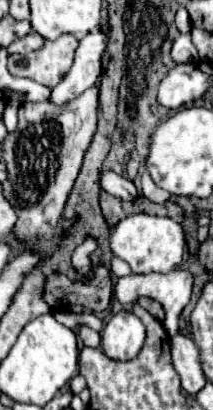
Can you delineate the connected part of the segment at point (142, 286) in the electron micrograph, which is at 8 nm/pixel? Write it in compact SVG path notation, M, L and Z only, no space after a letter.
M185 269L169 273L130 274L121 277L113 291L123 291L123 301L133 303L139 297L151 297L165 309L165 329L173 337L179 329L179 315L191 299L193 275Z

